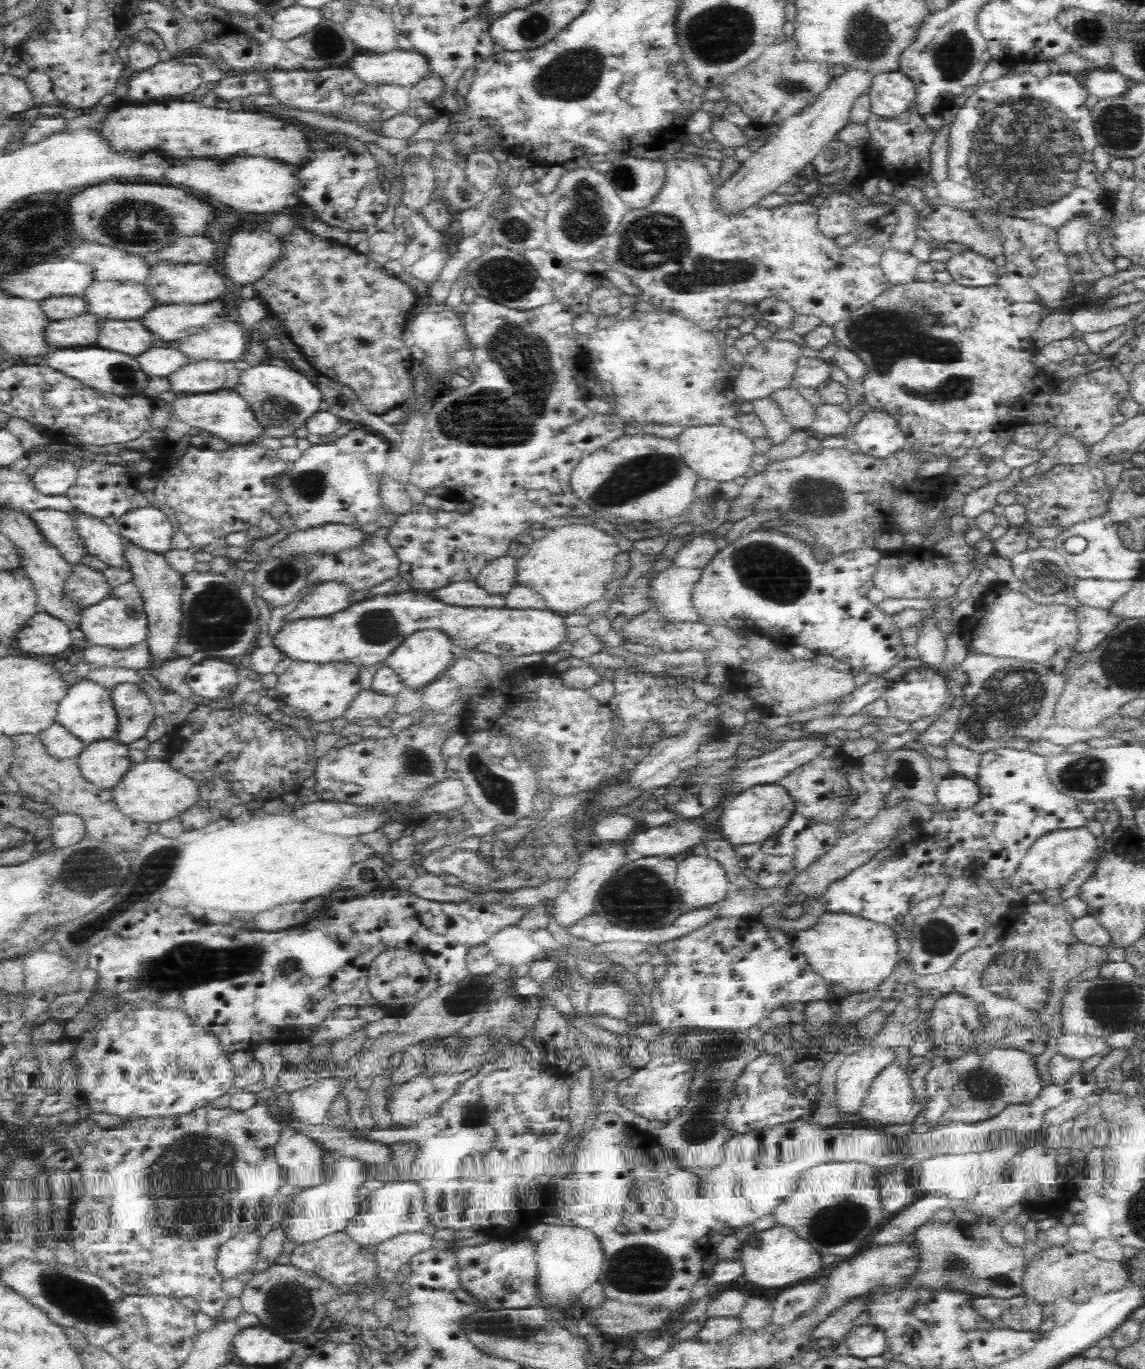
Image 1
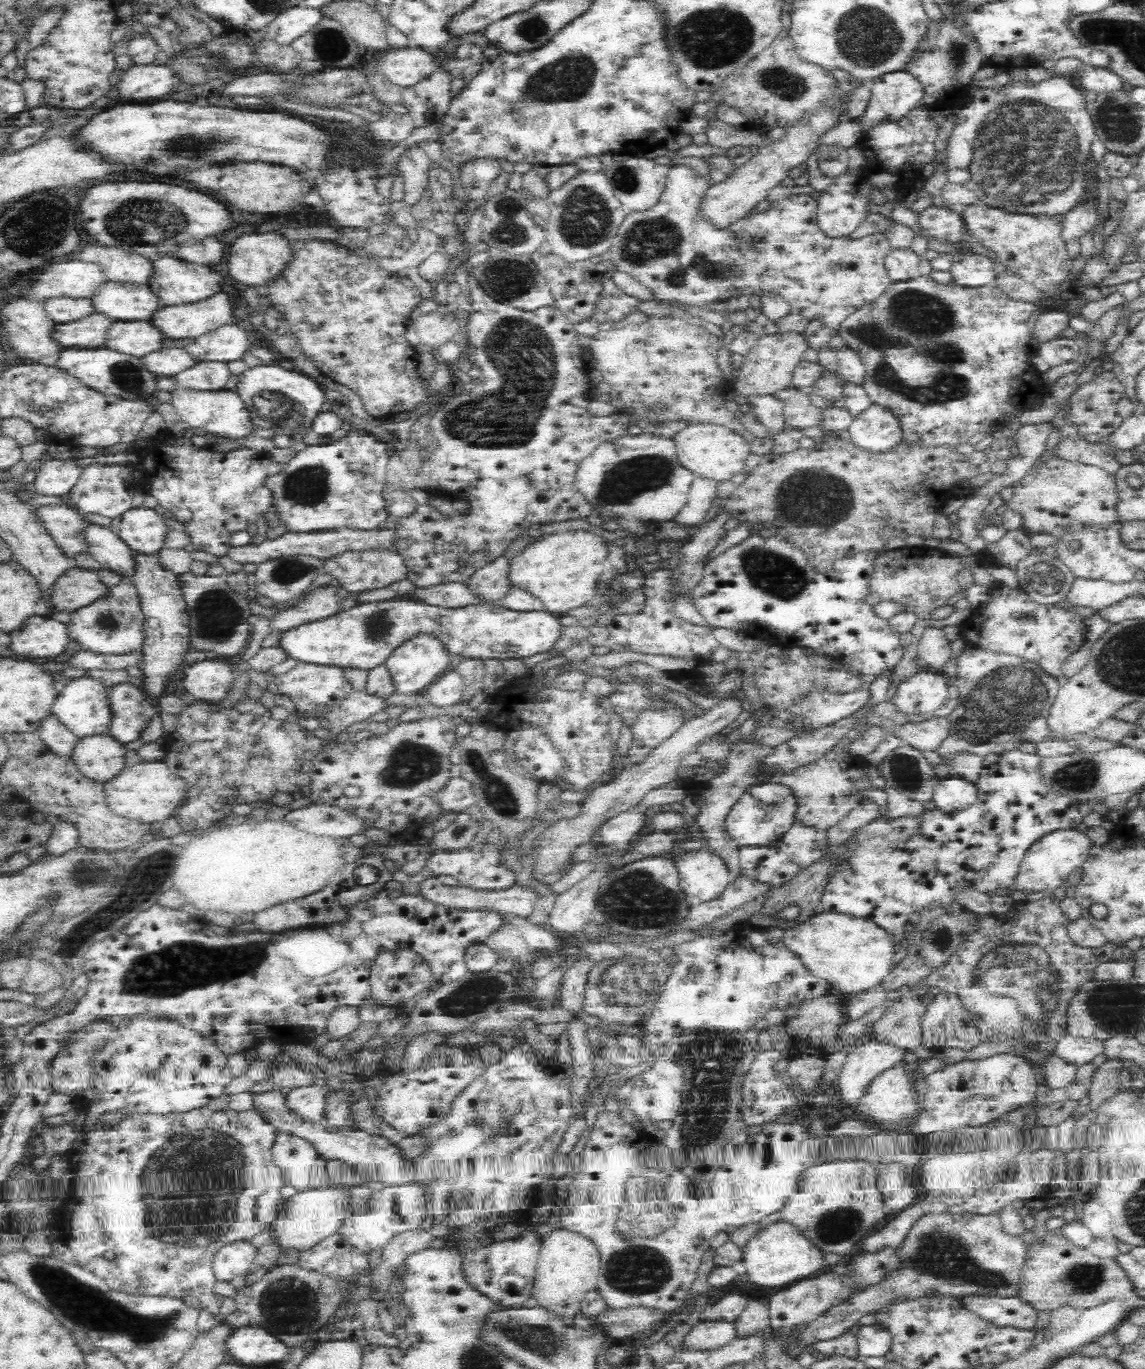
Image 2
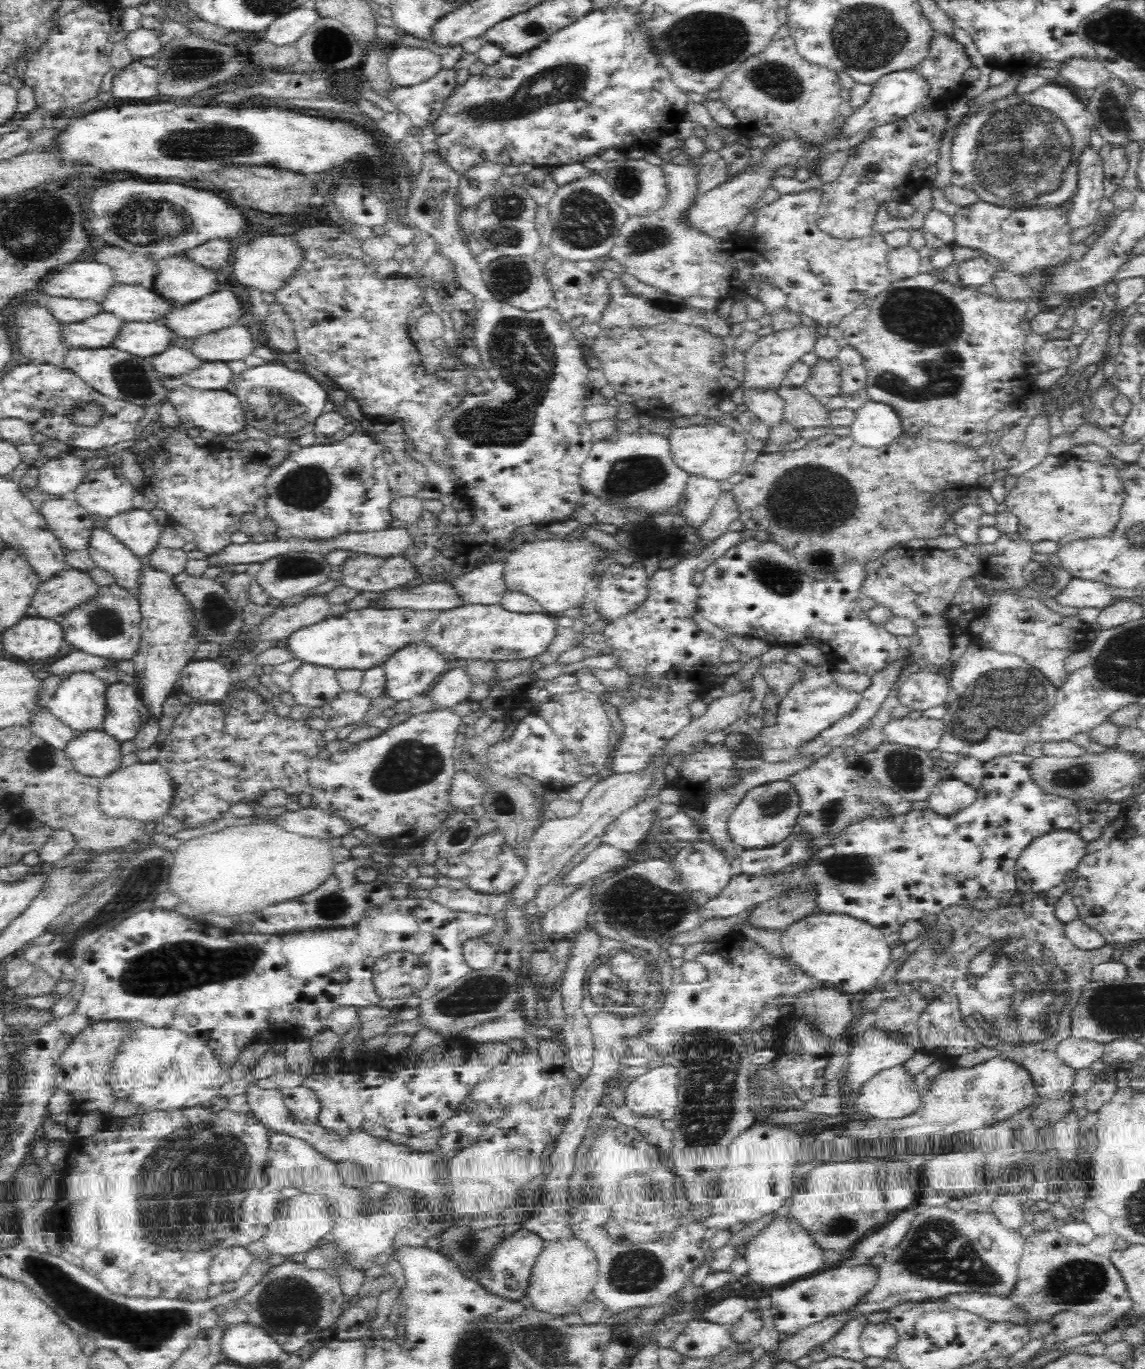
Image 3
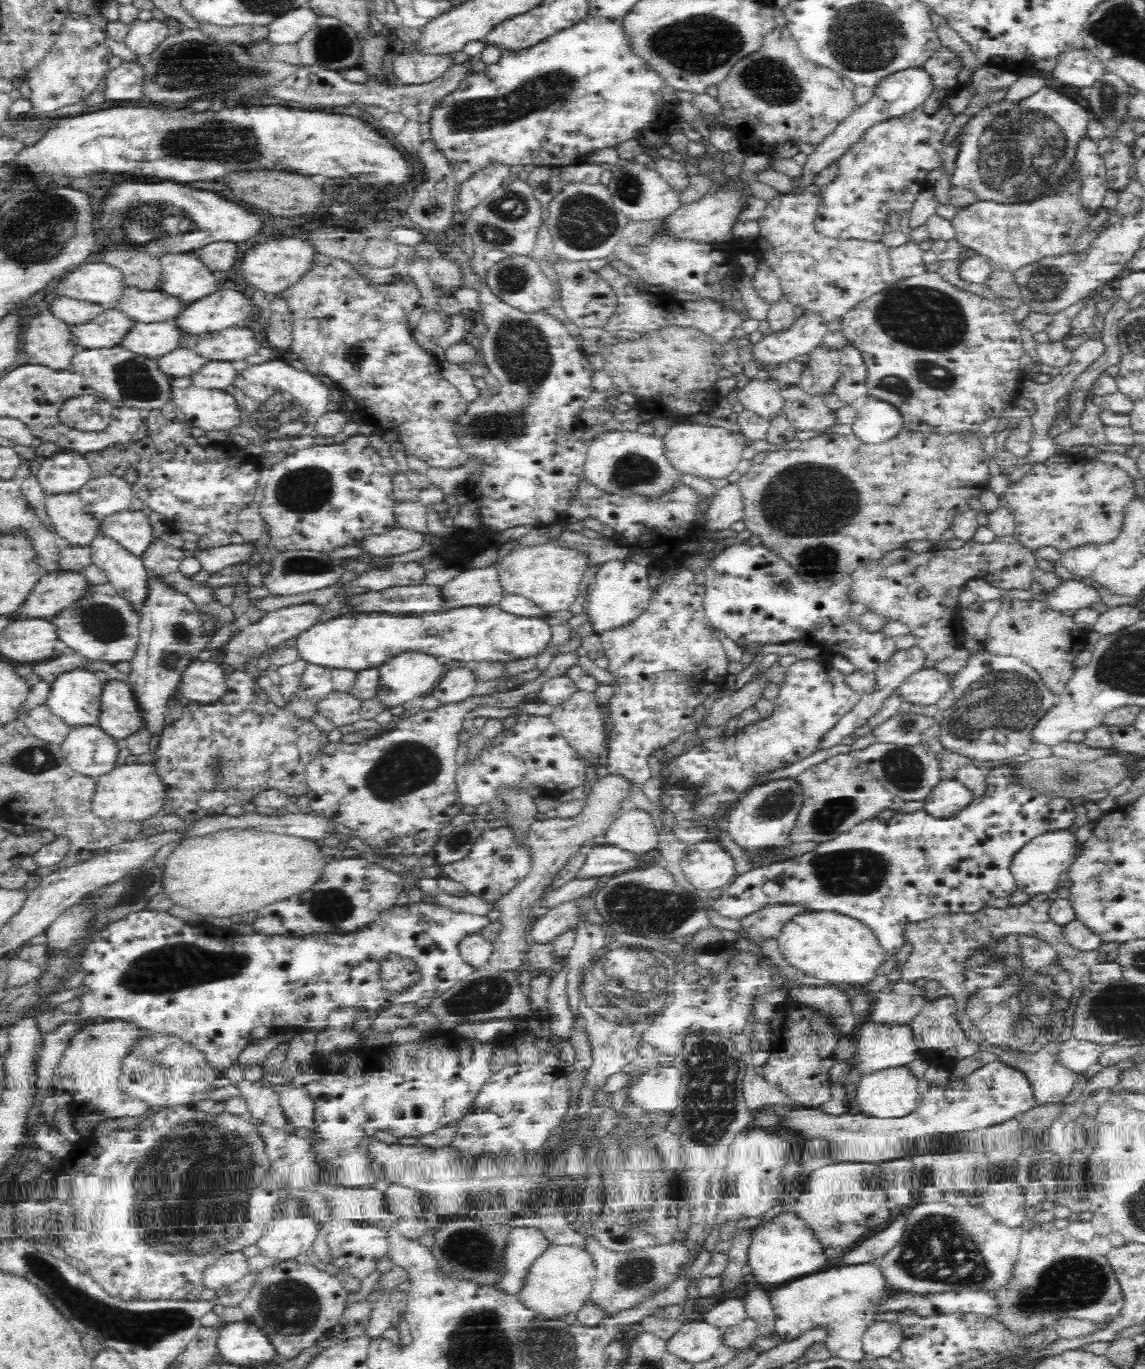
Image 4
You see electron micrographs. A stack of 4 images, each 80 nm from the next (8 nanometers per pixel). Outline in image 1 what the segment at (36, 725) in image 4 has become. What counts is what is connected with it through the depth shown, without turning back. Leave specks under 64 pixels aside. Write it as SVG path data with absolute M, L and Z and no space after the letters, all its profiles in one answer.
M58 722L40 732L40 738L47 753L57 760L77 758L86 745L80 739L72 737Z

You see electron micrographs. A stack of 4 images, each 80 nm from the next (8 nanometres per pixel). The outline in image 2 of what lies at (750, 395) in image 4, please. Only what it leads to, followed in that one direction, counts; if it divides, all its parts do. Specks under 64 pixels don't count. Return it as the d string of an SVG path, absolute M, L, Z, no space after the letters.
M773 395L748 396L743 402L748 410L766 427L769 441L784 432L787 424L783 415L783 404Z

